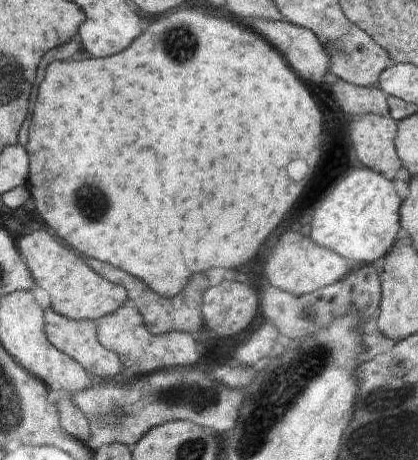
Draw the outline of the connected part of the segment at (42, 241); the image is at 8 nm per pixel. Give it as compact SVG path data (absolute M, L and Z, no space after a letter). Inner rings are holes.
M44 228L22 236L18 241L20 253L24 254L28 269L36 279L39 291L44 295L47 306L56 313L73 320L97 322L104 316L122 308L126 301L126 290L123 285L116 285L100 277L84 259L72 253L68 247L62 247Z

